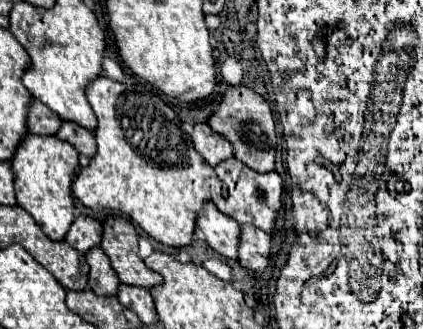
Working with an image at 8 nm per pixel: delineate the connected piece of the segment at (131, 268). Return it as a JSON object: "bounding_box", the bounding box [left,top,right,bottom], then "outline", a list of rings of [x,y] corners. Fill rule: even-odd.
{"bounding_box":[100,215,162,289],"outline":[[[118,215],[106,217],[100,247],[110,257],[110,263],[122,283],[146,289],[162,283],[162,277],[148,269],[138,257],[138,233],[130,219]]]}

